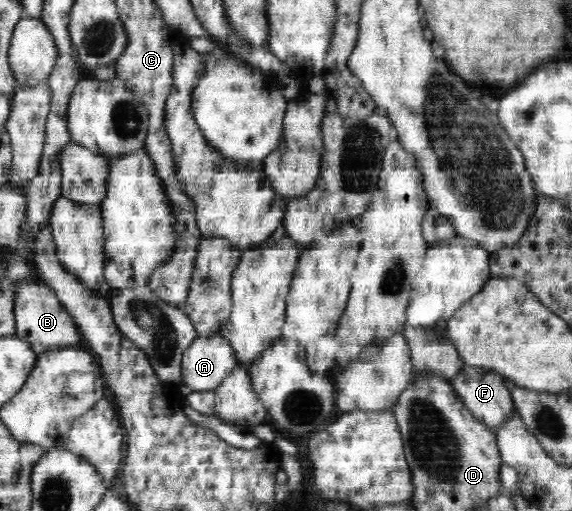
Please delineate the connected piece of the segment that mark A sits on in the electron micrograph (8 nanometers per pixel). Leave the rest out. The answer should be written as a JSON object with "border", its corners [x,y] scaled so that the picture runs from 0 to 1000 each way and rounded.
{"border":[[[385,652],[348,658],[318,695],[318,750],[337,767],[374,763],[414,708],[411,685]]]}

